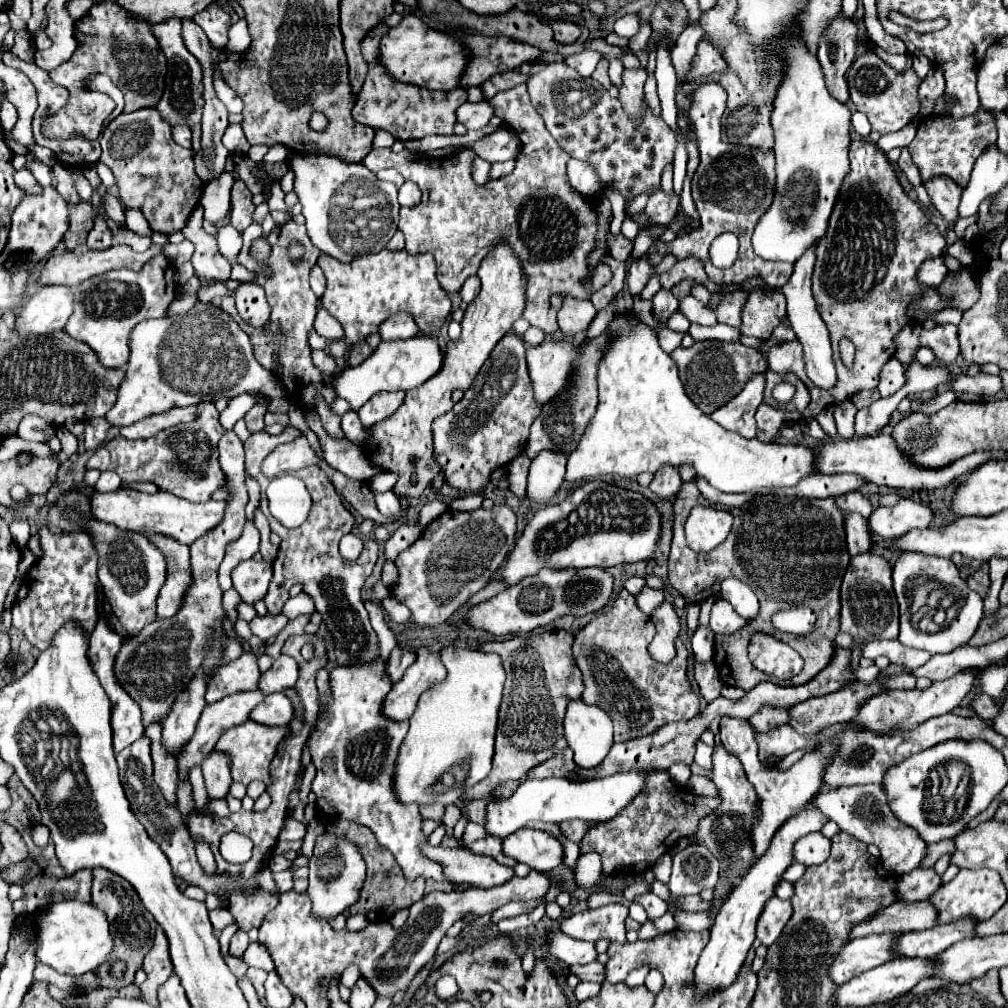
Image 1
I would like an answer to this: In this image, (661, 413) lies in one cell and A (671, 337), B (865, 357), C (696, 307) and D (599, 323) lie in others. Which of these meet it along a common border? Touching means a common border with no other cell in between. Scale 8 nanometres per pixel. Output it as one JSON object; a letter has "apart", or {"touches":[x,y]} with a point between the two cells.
{"A":{"touches":[661,346]},"B":{"touches":[766,442]},"C":"apart","D":{"touches":[608,323]}}

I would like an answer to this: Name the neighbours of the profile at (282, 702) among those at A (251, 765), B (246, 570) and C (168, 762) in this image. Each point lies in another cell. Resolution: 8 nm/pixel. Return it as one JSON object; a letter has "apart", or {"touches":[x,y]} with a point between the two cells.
{"A":{"touches":[266,725]},"B":"apart","C":"apart"}

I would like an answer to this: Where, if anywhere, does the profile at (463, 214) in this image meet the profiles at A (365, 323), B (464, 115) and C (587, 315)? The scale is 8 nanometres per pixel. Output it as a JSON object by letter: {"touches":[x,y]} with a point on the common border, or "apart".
{"A":{"touches":[435,265]},"B":{"touches":[491,107]},"C":{"touches":[562,303]}}

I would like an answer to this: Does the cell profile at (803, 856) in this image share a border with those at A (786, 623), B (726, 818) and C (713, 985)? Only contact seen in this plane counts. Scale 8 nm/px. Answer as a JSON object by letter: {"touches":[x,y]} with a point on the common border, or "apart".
{"A":"apart","B":"apart","C":{"touches":[797,840]}}

